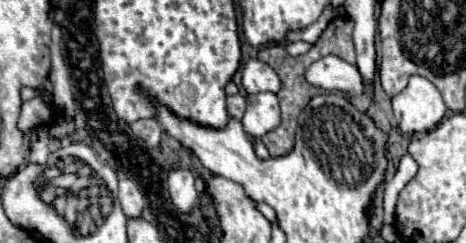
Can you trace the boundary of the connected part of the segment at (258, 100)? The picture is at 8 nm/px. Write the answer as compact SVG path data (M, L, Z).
M260 92L246 96L246 114L242 118L242 126L248 136L262 138L278 124L280 124L280 106L276 94Z

